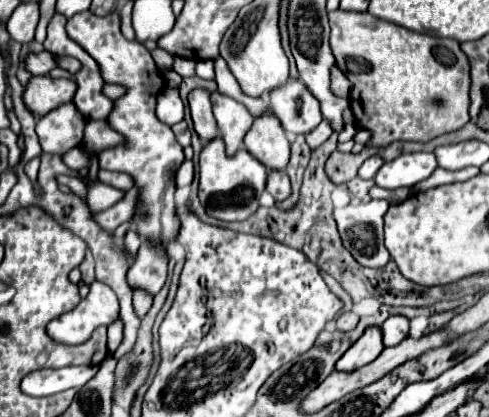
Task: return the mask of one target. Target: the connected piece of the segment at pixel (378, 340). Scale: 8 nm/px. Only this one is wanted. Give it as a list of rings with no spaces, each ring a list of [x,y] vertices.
[[[369,326],[365,334],[341,356],[341,360],[335,364],[337,370],[357,370],[369,362],[373,362],[381,350],[383,350],[383,338],[379,326]]]

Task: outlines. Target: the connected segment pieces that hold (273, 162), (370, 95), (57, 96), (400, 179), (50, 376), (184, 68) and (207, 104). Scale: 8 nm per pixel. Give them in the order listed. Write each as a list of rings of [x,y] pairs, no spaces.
[[[269,110],[253,116],[253,124],[245,134],[245,148],[259,158],[269,170],[281,170],[289,162],[289,140],[281,122]]]
[[[329,12],[331,50],[337,66],[353,82],[351,102],[363,112],[353,112],[357,126],[373,132],[369,146],[387,146],[395,140],[427,142],[429,138],[463,128],[469,122],[469,60],[461,44],[451,38],[435,38],[383,22],[369,12]]]
[[[33,76],[25,89],[25,104],[37,114],[45,116],[47,112],[59,108],[65,102],[73,102],[77,92],[77,82],[73,78],[51,78],[51,76]]]
[[[413,152],[413,154],[401,154],[399,158],[385,162],[377,174],[375,184],[381,188],[401,188],[401,186],[415,186],[417,182],[425,180],[433,170],[437,168],[437,160],[433,154],[427,152]]]
[[[97,366],[35,370],[23,378],[21,390],[29,396],[51,396],[69,388],[85,386],[97,374],[97,370]]]
[[[175,58],[175,64],[173,64],[173,70],[179,74],[179,76],[195,76],[195,60],[189,60],[189,58]]]
[[[195,88],[189,92],[189,108],[191,108],[191,118],[195,124],[195,132],[199,134],[201,142],[209,142],[213,140],[219,132],[217,132],[217,124],[215,124],[215,116],[211,110],[211,100],[209,100],[209,92],[203,88]]]

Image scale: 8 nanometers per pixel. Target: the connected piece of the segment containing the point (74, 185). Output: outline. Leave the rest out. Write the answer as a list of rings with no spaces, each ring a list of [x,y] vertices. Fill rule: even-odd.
[[[58,175],[56,180],[59,185],[67,186],[73,193],[83,199],[85,203],[87,202],[87,187],[80,179],[67,175]]]

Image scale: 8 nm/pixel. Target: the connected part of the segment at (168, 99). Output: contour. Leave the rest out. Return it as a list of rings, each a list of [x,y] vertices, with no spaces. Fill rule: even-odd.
[[[165,88],[159,94],[159,98],[157,98],[157,118],[167,126],[173,126],[173,124],[183,120],[183,102],[179,98],[179,90]]]

